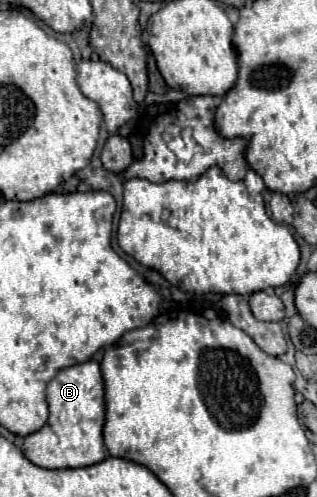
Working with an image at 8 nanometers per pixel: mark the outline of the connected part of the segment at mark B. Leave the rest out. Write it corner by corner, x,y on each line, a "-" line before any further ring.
85,361
61,369
47,385
49,419
47,423
25,437
25,457
45,469
87,467
105,459
103,425
105,425
105,385
97,361

